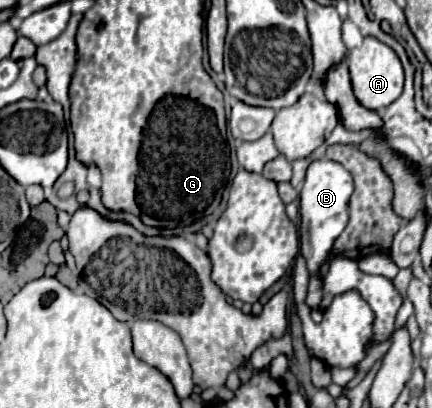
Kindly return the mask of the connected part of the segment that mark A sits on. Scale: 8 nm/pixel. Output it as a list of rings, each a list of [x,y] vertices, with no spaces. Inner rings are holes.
[[[366,37],[360,47],[352,49],[350,55],[346,57],[346,63],[350,67],[354,95],[362,107],[366,107],[370,111],[378,111],[382,107],[388,107],[392,101],[396,101],[400,97],[402,85],[404,85],[402,63],[400,63],[398,55],[388,45],[378,41],[376,37]]]

